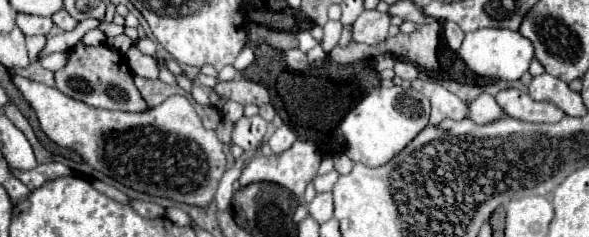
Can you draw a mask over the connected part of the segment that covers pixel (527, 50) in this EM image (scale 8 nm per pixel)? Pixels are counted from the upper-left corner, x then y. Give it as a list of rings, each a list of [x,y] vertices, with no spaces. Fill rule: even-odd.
[[[480,28],[480,30],[466,34],[466,38],[458,50],[458,58],[464,60],[468,64],[468,68],[480,76],[500,78],[500,80],[520,80],[520,76],[528,70],[528,66],[534,58],[534,46],[518,30]]]

